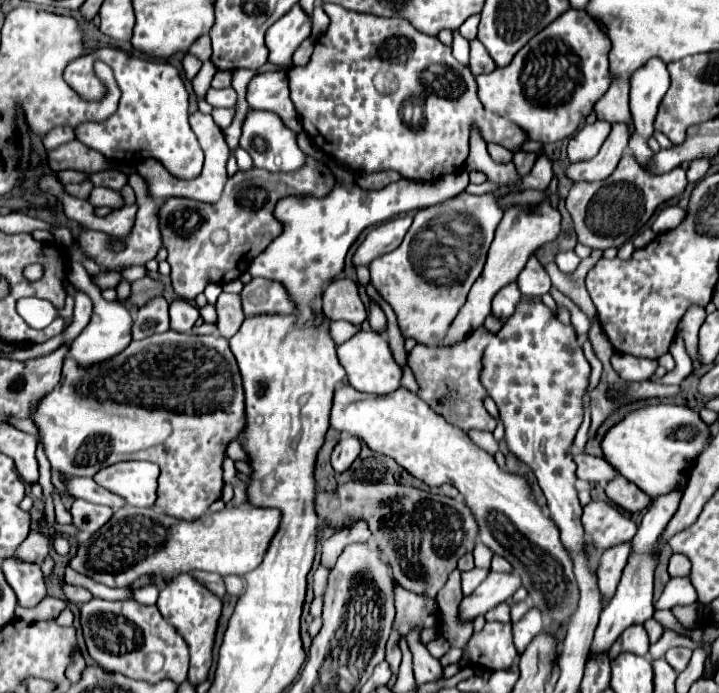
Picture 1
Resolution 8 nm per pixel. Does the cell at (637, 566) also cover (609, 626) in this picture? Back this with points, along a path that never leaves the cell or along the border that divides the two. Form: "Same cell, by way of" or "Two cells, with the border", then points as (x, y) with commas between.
Same cell, by way of (608, 624)

